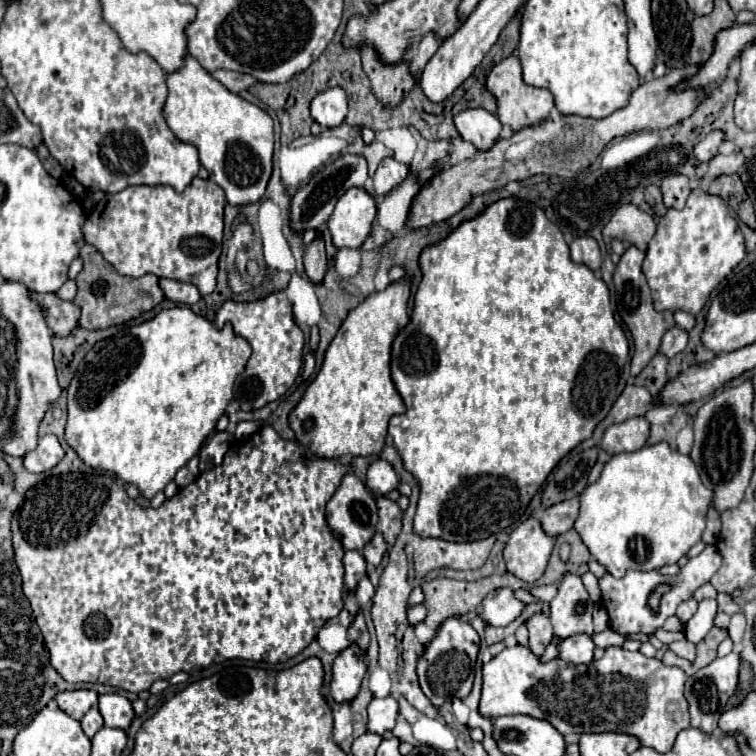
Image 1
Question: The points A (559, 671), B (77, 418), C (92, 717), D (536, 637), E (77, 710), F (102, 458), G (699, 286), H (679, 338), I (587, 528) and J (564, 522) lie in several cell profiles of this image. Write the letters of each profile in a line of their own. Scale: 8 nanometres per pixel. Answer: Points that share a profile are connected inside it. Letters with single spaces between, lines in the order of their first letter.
A
B F
C
D
E
G
H
I
J

